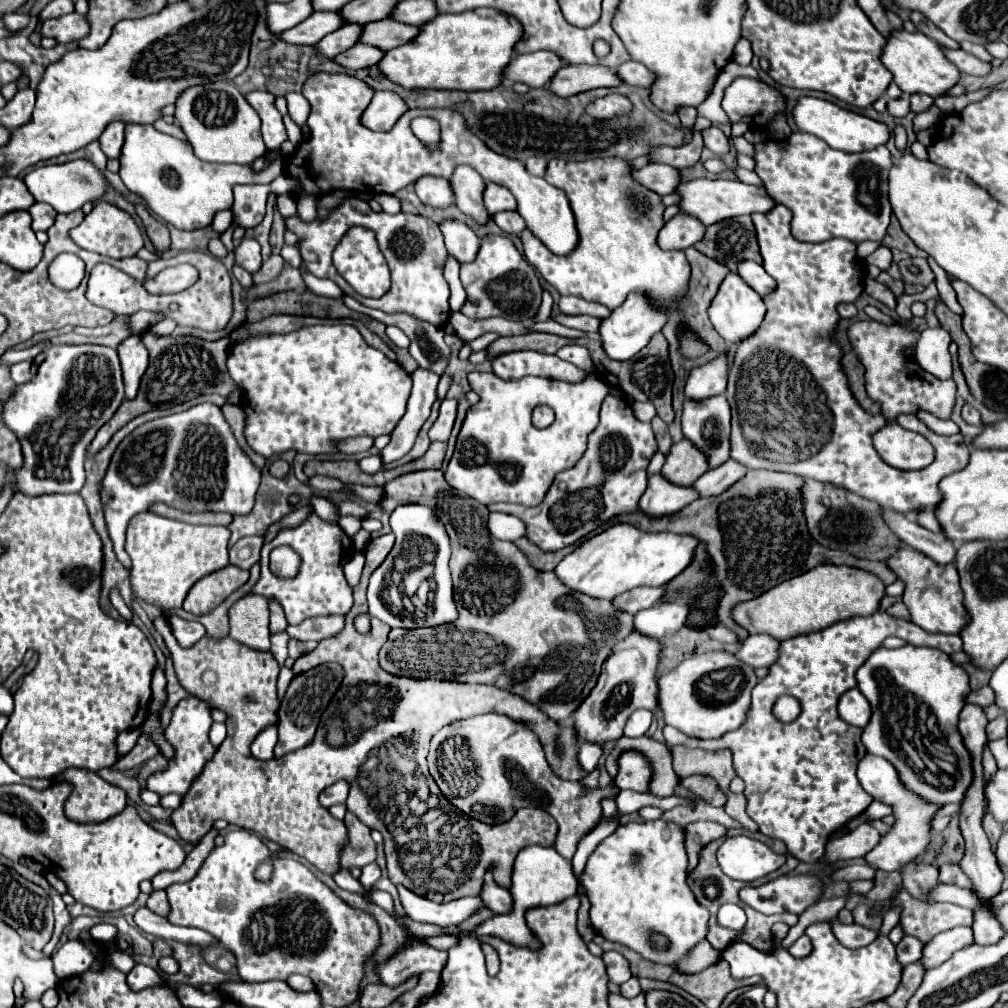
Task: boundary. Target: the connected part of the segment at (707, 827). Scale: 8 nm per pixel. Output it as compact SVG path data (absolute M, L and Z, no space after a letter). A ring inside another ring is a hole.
M694 822L690 824L690 830L684 830L684 844L686 844L686 852L688 852L688 860L690 866L688 870L692 870L698 862L698 852L700 848L704 848L704 844L724 838L726 836L726 828L714 822Z

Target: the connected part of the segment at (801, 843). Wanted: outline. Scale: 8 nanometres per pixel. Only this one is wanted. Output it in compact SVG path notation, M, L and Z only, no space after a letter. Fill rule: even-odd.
M886 612L854 616L824 630L784 640L768 676L754 686L752 704L738 730L718 740L696 740L666 726L664 742L670 750L674 746L702 748L708 752L730 750L734 770L746 784L746 812L758 824L760 832L782 840L788 856L796 856L800 862L816 862L824 854L830 834L842 830L872 802L872 796L856 780L856 766L866 754L858 736L862 728L840 720L836 704L848 688L856 686L854 674L858 664L874 648L882 646L888 636L898 636L914 646L938 648L946 654L962 650L958 634L930 634L914 622L894 618ZM784 694L794 696L802 706L800 716L790 724L780 722L772 714L774 702Z

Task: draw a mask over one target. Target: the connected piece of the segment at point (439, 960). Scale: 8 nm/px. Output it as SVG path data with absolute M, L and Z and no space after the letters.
M414 940L410 946L400 950L394 958L390 958L386 964L378 968L378 974L384 984L390 988L396 988L410 980L412 976L418 976L426 970L440 972L446 964L448 954L434 950L426 946L422 940Z

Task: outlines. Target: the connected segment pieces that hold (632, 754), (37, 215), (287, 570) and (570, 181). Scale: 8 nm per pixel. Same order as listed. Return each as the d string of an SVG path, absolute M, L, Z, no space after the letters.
M624 750L618 758L618 774L614 778L614 784L624 790L636 790L636 792L648 792L650 782L654 776L654 768L646 756L642 756L636 750Z
M36 202L28 212L32 214L32 228L34 230L48 230L54 224L56 210L52 206L48 206L48 204Z
M280 546L276 548L272 554L270 554L270 568L272 572L276 572L278 576L296 576L298 572L298 566L300 566L300 558L298 554L288 548L288 546Z
M550 160L544 180L566 192L574 208L580 244L568 256L554 256L528 230L522 232L524 254L540 276L562 296L580 296L614 310L630 292L644 294L648 302L670 316L688 290L690 264L684 252L666 252L656 244L658 230L664 226L660 196L632 184L626 160L588 160L566 162Z

